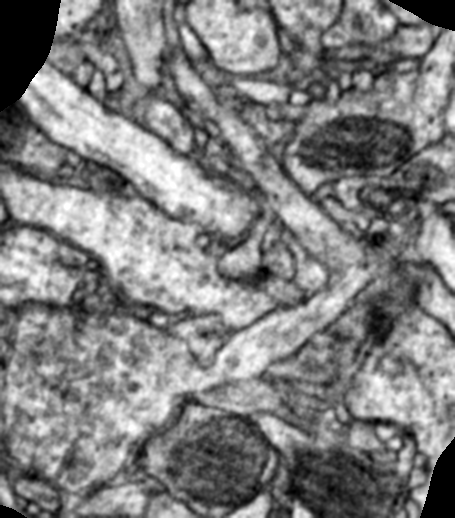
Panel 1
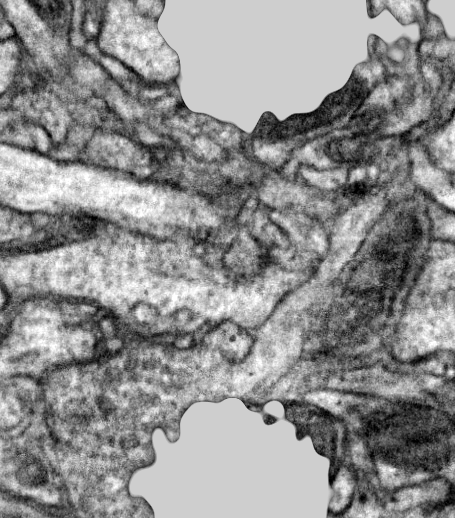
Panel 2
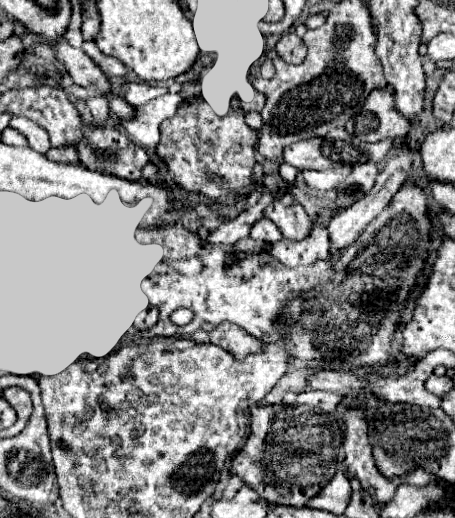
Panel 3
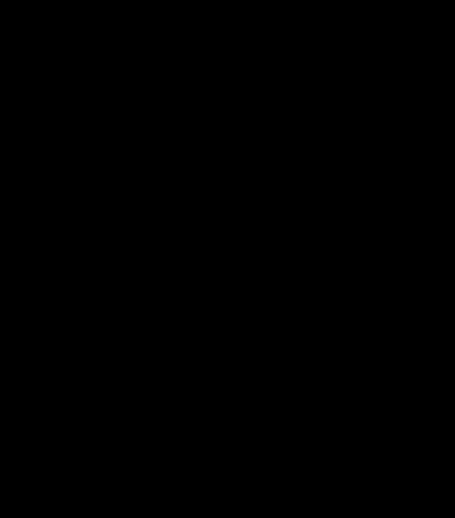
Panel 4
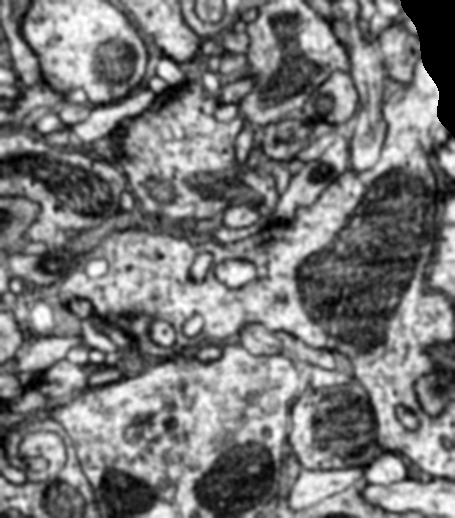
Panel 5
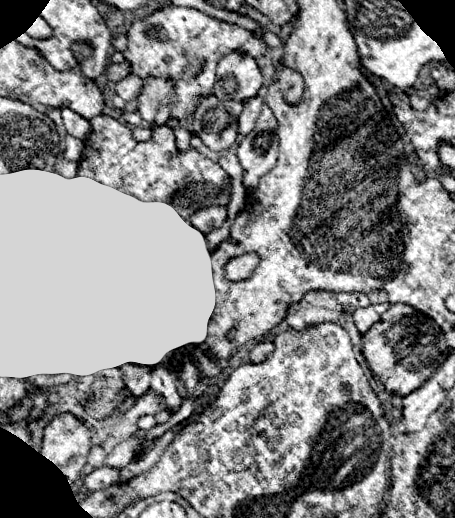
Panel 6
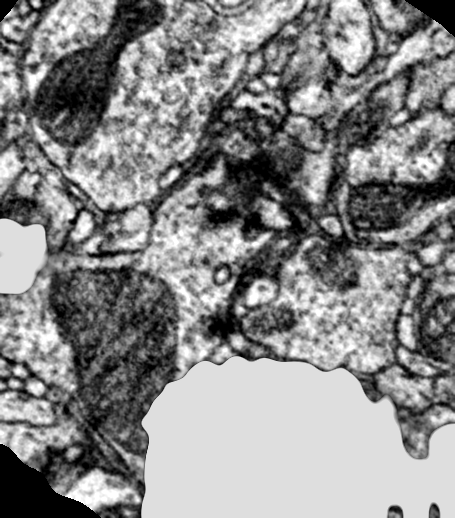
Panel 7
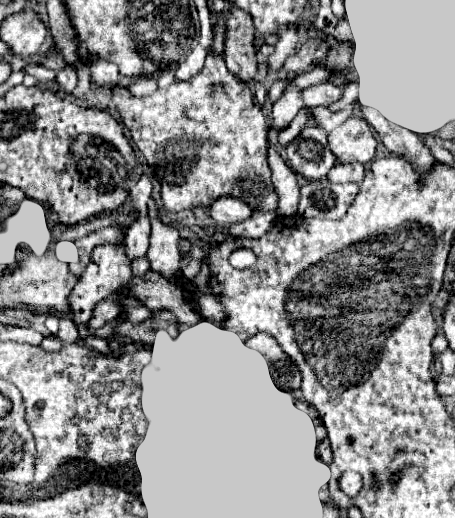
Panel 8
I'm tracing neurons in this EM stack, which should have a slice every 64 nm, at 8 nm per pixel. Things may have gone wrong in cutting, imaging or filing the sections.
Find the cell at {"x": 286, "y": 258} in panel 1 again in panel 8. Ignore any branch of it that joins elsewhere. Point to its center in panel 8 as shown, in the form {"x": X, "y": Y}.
{"x": 225, "y": 211}

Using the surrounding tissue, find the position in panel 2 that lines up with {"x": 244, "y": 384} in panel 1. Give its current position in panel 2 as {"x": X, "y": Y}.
{"x": 287, "y": 370}

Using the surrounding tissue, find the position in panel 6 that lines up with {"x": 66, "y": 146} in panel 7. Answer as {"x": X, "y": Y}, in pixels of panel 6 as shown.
{"x": 361, "y": 404}

